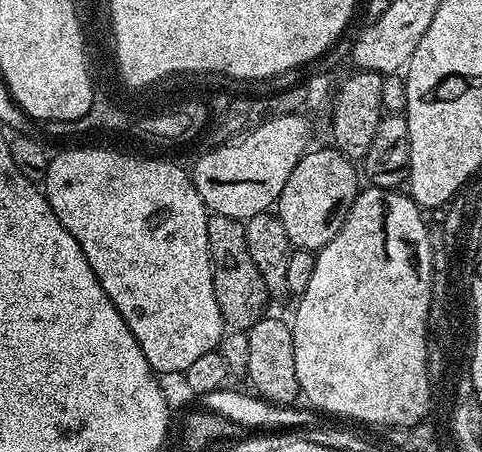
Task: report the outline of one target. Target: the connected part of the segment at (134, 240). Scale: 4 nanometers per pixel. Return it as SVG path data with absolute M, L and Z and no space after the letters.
M69 147L66 151L61 151L58 155L54 154L50 158L43 190L45 199L51 205L55 217L59 217L63 229L67 229L67 233L71 233L71 237L75 237L79 249L83 249L83 257L87 257L87 265L91 265L99 285L103 285L103 293L107 293L107 297L115 305L115 309L119 309L123 321L127 321L135 341L139 341L139 349L143 349L143 357L147 357L154 372L160 373L162 376L173 375L176 371L177 374L183 373L196 359L203 357L203 353L218 350L218 343L225 335L227 328L219 313L219 301L215 301L213 266L211 265L209 234L207 233L210 212L207 210L205 202L199 197L190 172L186 168L184 171L179 164L172 163L169 159L136 159L133 155L112 151L109 147Z

